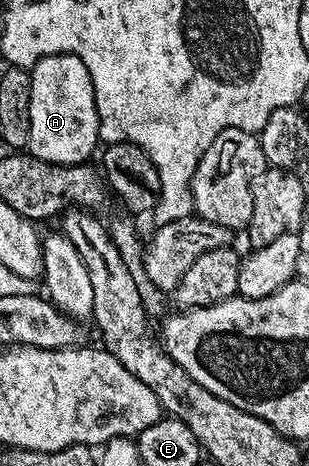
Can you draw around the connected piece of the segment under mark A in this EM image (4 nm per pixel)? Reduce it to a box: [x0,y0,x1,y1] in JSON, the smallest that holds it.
[26,53,100,165]

